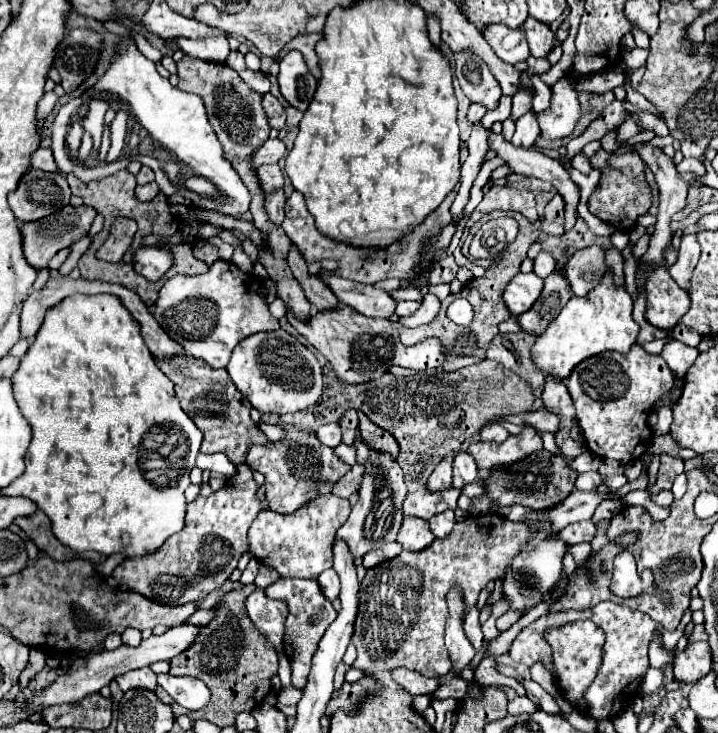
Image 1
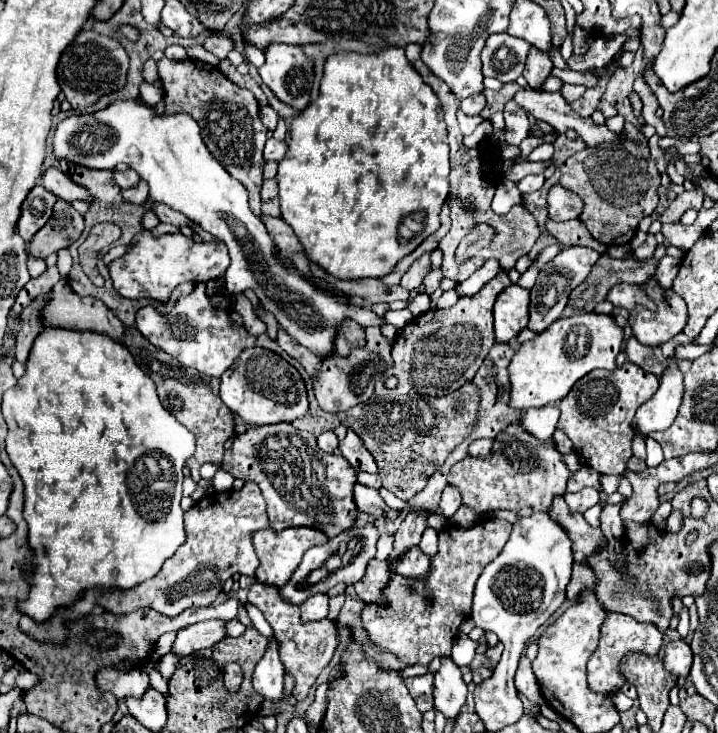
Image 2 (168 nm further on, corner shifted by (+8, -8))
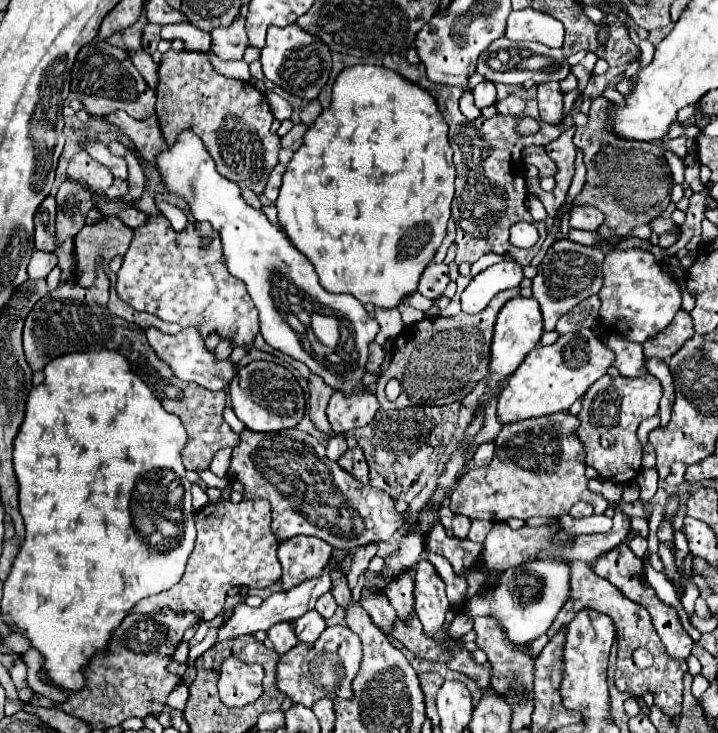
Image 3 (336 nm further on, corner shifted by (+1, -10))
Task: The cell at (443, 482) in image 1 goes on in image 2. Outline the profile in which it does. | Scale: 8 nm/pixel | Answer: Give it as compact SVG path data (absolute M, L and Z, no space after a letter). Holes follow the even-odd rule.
M423 507L417 509L417 511L409 511L409 513L407 513L405 521L401 523L401 527L399 527L397 533L395 533L395 549L393 549L391 557L387 559L387 563L391 563L391 559L403 555L409 547L413 547L413 545L419 543L423 531L425 531L425 527L427 527L427 517L429 517L431 513L433 513L433 511L423 509Z

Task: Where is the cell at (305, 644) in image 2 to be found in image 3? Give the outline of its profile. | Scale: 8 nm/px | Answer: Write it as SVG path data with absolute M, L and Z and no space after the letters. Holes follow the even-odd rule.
M328 627L314 643L298 643L288 653L280 655L276 665L276 689L290 697L294 703L312 707L316 701L328 697L352 697L352 681L360 669L362 645L358 635L348 627Z

